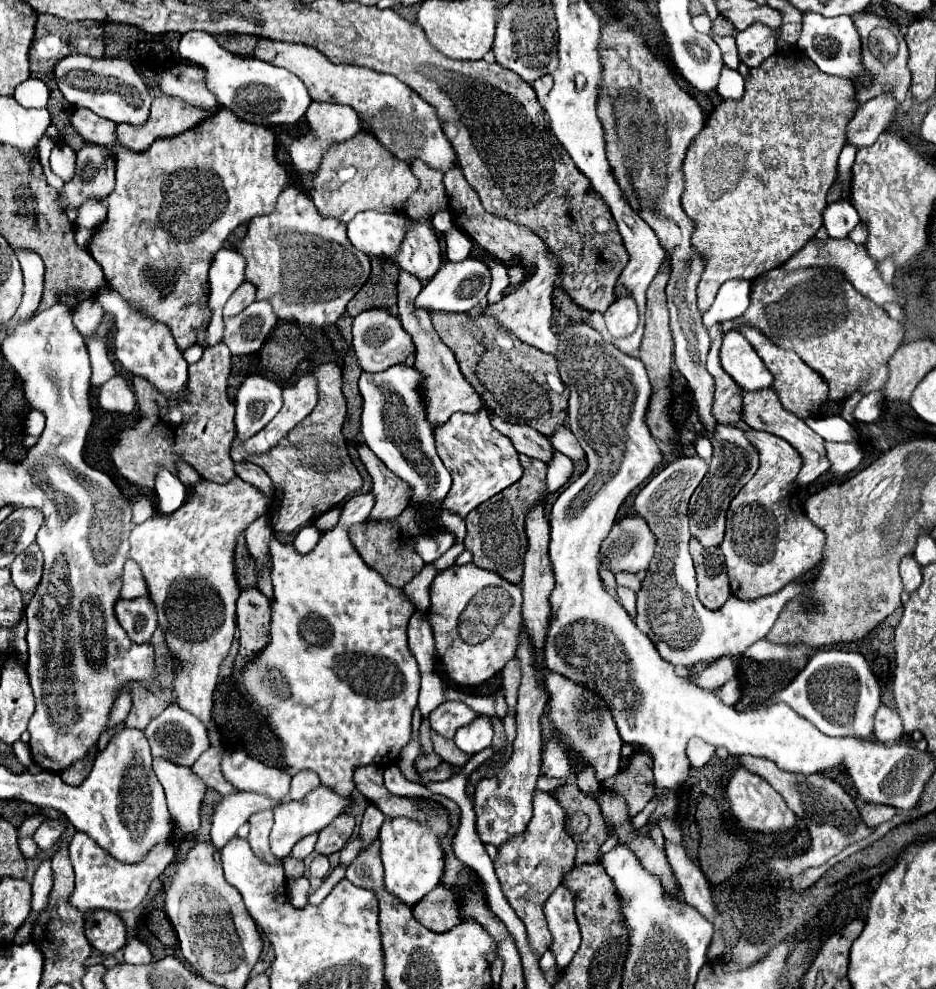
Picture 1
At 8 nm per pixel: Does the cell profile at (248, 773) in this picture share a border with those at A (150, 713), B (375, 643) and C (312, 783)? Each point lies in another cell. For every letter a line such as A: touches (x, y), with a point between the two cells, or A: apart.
A: apart
B: touches (286, 772)
C: touches (289, 787)

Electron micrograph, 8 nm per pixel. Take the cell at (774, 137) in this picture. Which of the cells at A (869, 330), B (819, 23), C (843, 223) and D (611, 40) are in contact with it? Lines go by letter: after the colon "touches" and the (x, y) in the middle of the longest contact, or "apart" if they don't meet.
A: touches (767, 271)
B: touches (822, 70)
C: touches (823, 214)
D: touches (692, 219)

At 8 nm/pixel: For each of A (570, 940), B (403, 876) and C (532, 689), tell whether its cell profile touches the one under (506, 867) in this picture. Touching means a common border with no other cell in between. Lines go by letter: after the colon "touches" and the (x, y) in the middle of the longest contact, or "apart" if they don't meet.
A: touches (545, 915)
B: apart
C: touches (527, 822)

